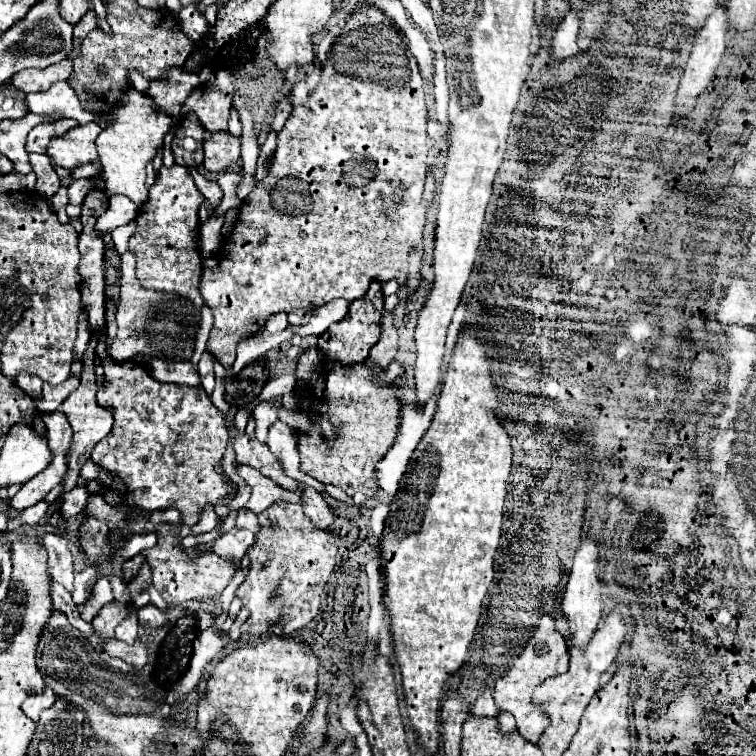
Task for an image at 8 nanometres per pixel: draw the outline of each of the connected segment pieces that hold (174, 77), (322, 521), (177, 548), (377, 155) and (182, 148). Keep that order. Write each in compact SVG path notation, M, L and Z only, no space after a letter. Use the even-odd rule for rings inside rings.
M180 68L168 70L168 80L154 80L150 82L150 90L146 92L162 110L170 116L178 118L184 100L190 96L192 90L200 86L196 74L182 74Z
M302 486L302 500L304 500L304 510L306 516L324 532L332 532L334 528L334 514L330 510L330 506L326 504L326 500L310 486Z
M162 524L154 532L158 536L158 542L156 542L154 548L142 550L142 556L146 558L146 564L152 568L154 588L162 594L162 598L170 606L180 606L180 604L184 604L188 600L200 600L200 602L212 600L230 584L230 580L232 580L232 576L236 572L236 562L232 562L232 560L228 560L224 556L218 556L214 552L206 552L206 554L202 554L202 568L192 570L192 566L196 566L196 562L190 562L188 556L184 556L182 536L178 534L180 526ZM188 574L192 574L192 576L188 576Z
M364 10L356 12L356 14L360 14L360 18L354 18L354 24L340 26L340 30L334 38L334 44L328 52L328 60L324 62L324 70L322 70L318 86L310 92L310 96L304 104L294 106L284 130L278 132L278 148L274 152L272 164L268 166L268 176L262 182L258 182L258 186L242 202L232 236L224 240L222 250L214 256L214 268L204 266L204 270L202 270L200 294L214 312L214 326L212 326L212 332L208 338L208 350L220 360L220 364L224 368L232 368L232 364L236 360L236 344L240 340L244 340L248 334L262 330L266 320L270 318L270 314L290 312L294 308L302 308L302 310L310 312L334 298L344 298L344 300L352 302L366 294L368 284L372 280L388 282L388 280L396 278L400 282L400 288L398 288L400 302L412 298L420 288L418 270L420 270L420 262L422 262L422 230L424 230L424 222L426 222L422 186L424 186L424 178L428 172L426 170L428 168L426 166L426 162L428 162L428 114L422 74L419 71L420 66L417 66L416 60L411 54L412 50L409 51L408 38L400 30L392 28L396 22L380 20L378 12L376 12L376 18L362 18L362 12Z
M172 140L172 154L176 164L196 168L202 164L202 142L204 140Z

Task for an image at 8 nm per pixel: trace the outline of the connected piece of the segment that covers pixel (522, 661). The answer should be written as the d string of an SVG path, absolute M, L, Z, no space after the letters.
M544 614L538 624L538 630L532 636L530 644L526 646L526 650L510 664L510 670L504 676L500 676L492 688L492 696L498 704L498 708L502 712L510 712L516 718L518 734L530 744L536 744L540 740L542 732L546 730L546 726L550 726L550 718L532 703L534 688L552 676L564 674L566 666L568 666L568 648L562 642L562 636L558 632L554 632L554 618Z

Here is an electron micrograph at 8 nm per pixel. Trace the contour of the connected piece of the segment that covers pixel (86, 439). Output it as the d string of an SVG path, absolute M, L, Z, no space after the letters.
M102 328L94 330L90 342L88 342L88 348L84 350L84 356L82 356L82 376L80 376L80 386L78 390L74 390L66 400L64 404L60 406L60 412L66 414L70 426L72 426L72 444L70 444L70 450L66 454L66 464L68 464L68 472L66 476L62 478L62 486L64 486L64 492L70 492L74 486L76 486L76 480L80 476L80 468L84 466L84 462L90 458L90 452L92 448L104 438L110 434L112 430L112 424L114 424L114 418L108 410L104 410L102 406L98 406L96 402L96 390L98 390L98 384L96 384L96 374L94 374L94 358L96 358L96 346L98 346L98 338L102 334Z

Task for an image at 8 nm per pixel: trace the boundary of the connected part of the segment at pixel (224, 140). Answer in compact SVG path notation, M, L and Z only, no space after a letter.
M228 130L216 132L204 142L204 168L208 172L222 172L234 166L240 158L240 136L232 136Z

